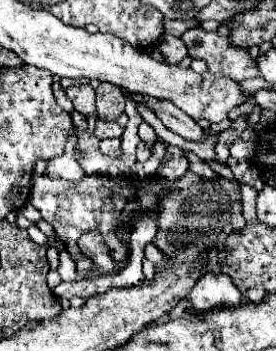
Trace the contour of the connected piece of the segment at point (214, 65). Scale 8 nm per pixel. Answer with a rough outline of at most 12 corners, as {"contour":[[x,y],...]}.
{"contour":[[195,27],[185,39],[189,55],[213,74],[235,81],[259,77],[245,47],[217,31]]}

